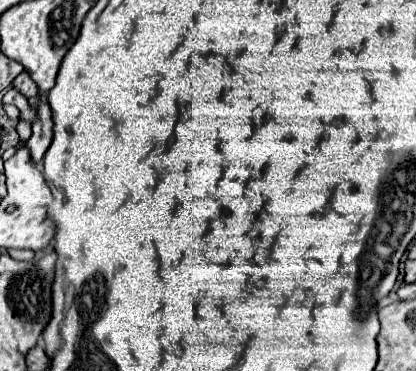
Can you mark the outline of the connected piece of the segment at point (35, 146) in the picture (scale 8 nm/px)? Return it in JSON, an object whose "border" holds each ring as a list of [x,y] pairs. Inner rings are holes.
{"border":[[[42,96],[42,106],[38,112],[38,118],[32,124],[32,138],[26,142],[28,150],[30,150],[30,158],[34,164],[42,162],[44,152],[48,150],[50,140],[52,140],[52,116],[50,116],[50,112],[44,112],[44,110],[48,110],[48,102]]]}

